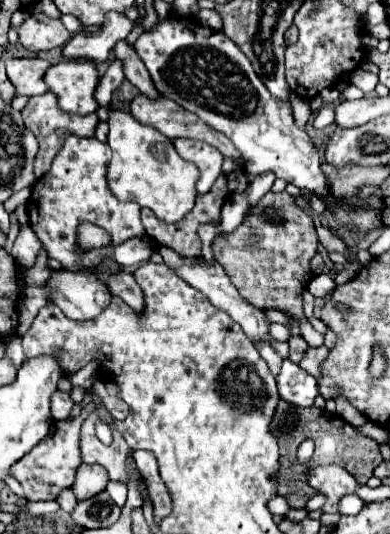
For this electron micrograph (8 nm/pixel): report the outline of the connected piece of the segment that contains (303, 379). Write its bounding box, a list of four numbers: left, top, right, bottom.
[277,361,317,407]

